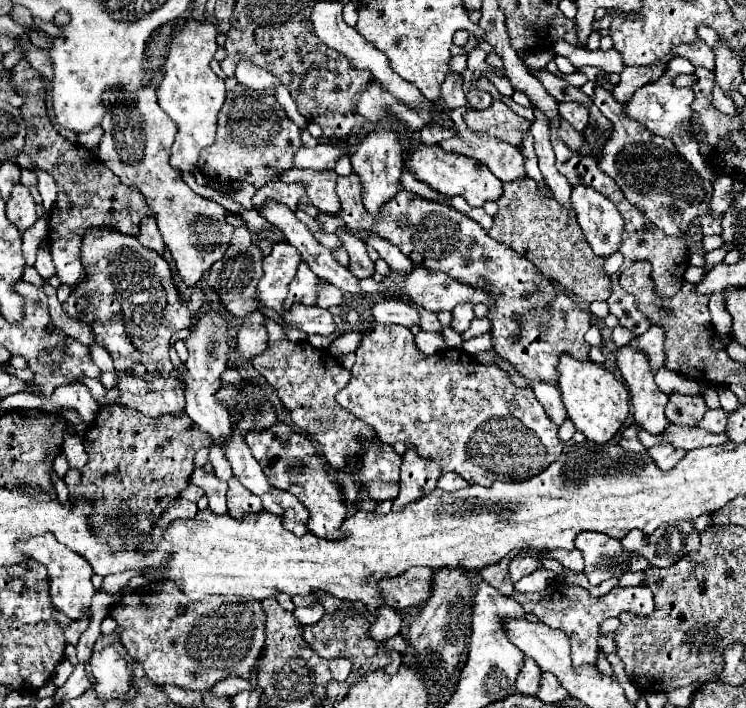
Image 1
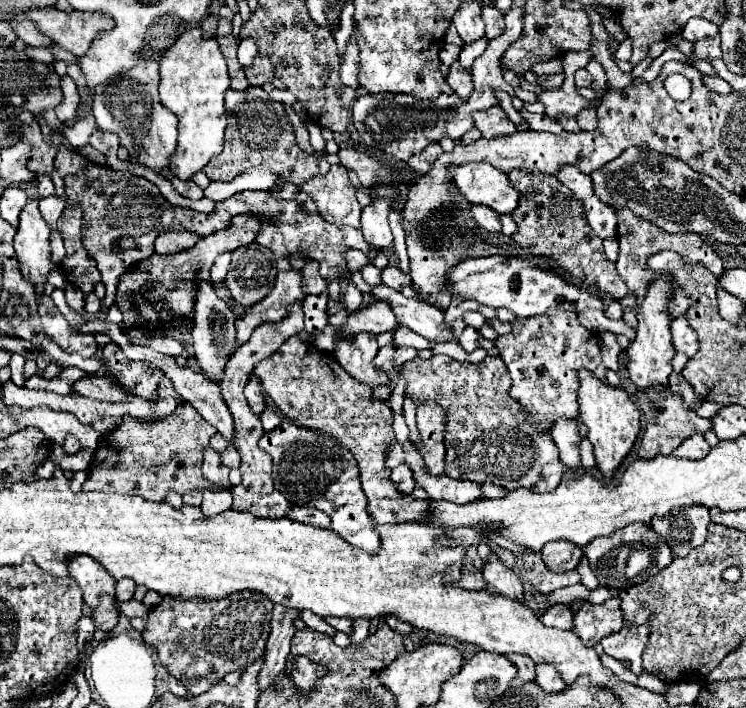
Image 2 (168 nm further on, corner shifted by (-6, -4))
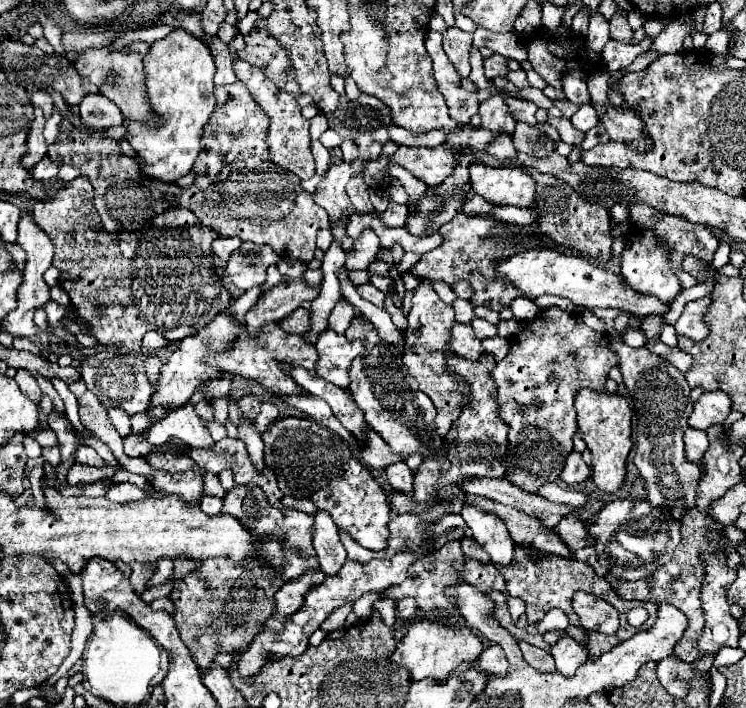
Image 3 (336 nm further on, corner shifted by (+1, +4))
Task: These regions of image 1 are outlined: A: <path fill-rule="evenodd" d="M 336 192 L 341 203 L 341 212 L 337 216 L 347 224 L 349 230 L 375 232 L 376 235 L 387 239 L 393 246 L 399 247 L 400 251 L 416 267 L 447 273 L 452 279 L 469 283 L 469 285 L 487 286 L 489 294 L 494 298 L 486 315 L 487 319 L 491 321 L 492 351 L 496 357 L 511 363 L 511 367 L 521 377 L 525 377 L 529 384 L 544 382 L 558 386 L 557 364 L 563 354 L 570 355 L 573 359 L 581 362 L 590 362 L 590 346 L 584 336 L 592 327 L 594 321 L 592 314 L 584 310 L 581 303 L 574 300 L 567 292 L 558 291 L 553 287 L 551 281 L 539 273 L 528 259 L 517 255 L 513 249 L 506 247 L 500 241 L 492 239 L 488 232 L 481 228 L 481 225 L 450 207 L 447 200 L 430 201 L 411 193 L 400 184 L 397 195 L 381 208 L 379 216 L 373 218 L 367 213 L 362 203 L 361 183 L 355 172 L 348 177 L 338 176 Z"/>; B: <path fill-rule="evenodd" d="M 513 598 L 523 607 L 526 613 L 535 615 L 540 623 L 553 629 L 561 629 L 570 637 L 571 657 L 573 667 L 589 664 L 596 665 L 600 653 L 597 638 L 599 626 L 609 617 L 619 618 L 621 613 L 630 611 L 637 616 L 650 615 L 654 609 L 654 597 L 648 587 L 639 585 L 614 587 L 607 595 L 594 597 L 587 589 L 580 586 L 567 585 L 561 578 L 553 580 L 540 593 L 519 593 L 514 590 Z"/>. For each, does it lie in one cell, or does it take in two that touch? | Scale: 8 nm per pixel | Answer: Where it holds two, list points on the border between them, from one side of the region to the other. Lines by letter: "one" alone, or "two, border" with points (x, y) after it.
A: one
B: one

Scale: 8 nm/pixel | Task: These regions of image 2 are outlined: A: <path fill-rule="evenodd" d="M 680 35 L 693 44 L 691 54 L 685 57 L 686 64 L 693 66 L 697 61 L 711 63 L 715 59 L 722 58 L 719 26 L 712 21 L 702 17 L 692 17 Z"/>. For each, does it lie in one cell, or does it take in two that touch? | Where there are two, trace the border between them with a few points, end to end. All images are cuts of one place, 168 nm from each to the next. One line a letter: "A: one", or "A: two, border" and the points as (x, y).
A: two, border (719, 36), (707, 36), (692, 42)

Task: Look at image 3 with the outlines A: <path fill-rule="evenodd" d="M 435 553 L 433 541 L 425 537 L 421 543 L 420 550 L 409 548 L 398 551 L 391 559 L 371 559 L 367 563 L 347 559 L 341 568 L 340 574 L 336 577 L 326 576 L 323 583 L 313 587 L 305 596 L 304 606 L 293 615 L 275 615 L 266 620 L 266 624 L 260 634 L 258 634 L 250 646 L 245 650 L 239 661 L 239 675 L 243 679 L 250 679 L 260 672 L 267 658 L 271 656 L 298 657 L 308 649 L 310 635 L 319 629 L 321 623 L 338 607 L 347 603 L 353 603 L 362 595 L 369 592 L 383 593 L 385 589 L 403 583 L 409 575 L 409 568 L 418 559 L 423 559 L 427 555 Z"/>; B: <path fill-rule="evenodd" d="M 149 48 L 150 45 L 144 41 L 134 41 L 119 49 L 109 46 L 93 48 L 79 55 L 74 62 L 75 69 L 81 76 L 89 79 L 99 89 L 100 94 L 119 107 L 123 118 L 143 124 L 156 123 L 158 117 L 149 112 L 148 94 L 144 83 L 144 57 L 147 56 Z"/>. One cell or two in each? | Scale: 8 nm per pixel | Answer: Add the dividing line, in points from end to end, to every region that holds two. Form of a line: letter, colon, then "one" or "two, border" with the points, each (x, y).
A: one
B: one

